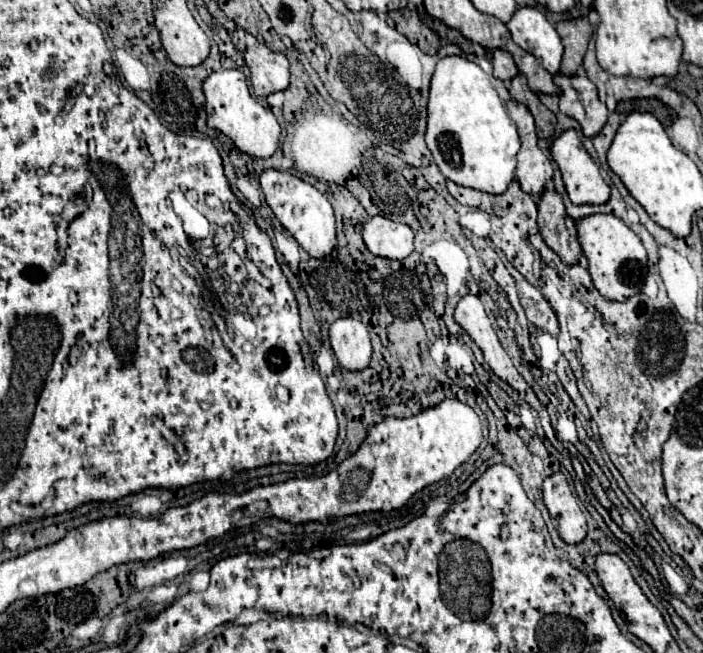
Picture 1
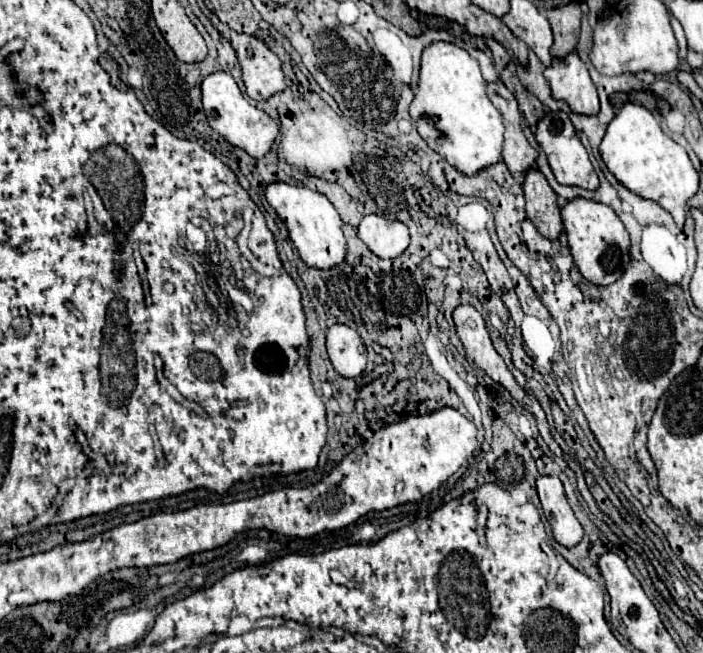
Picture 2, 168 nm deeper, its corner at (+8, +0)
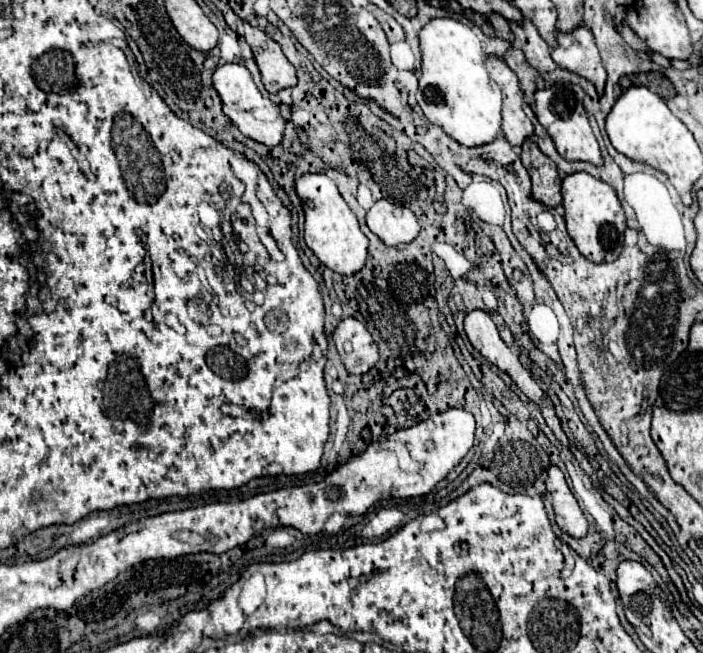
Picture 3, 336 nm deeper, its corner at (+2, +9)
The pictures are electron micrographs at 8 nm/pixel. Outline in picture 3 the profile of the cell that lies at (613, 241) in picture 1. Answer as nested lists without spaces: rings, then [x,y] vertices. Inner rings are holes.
[[[577,172],[577,174],[565,176],[561,194],[563,194],[567,230],[575,242],[577,250],[595,264],[617,260],[623,250],[627,222],[625,222],[625,212],[621,208],[621,202],[617,198],[615,190],[609,184],[595,180],[593,176],[585,174],[585,172]]]

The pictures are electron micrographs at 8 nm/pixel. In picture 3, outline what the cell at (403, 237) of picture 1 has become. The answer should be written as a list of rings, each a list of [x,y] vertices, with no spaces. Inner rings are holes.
[[[377,200],[367,210],[367,226],[387,246],[409,244],[419,234],[419,222],[415,214],[399,204]]]

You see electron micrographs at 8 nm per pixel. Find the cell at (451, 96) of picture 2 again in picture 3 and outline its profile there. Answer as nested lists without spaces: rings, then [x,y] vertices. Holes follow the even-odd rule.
[[[433,18],[421,28],[419,40],[423,66],[417,102],[427,120],[467,148],[493,142],[501,134],[501,90],[485,70],[479,38],[463,22]]]

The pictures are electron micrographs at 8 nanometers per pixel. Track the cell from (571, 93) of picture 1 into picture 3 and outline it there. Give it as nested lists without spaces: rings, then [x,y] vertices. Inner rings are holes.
[[[579,26],[569,34],[559,32],[557,34],[559,46],[553,50],[551,58],[561,66],[561,70],[569,70],[573,74],[579,74],[593,82],[597,94],[603,94],[605,88],[605,68],[601,66],[599,50],[593,42],[593,34]]]

